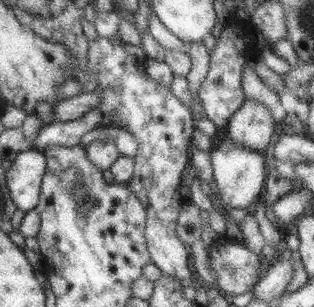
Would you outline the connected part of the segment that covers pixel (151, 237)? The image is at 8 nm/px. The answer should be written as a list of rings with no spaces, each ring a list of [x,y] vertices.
[[[98,37],[88,40],[88,64],[86,74],[89,81],[98,81],[96,87],[102,95],[101,103],[75,121],[53,121],[51,125],[37,132],[32,149],[41,151],[50,145],[71,147],[77,145],[82,137],[92,129],[103,125],[113,125],[131,132],[140,145],[134,161],[134,175],[128,186],[147,211],[145,237],[147,249],[153,262],[170,278],[191,278],[189,269],[190,252],[177,237],[179,214],[185,203],[180,188],[185,165],[190,163],[187,144],[192,142],[194,114],[171,92],[169,86],[155,81],[152,77],[143,77],[146,62],[135,60],[123,48],[119,37]]]

